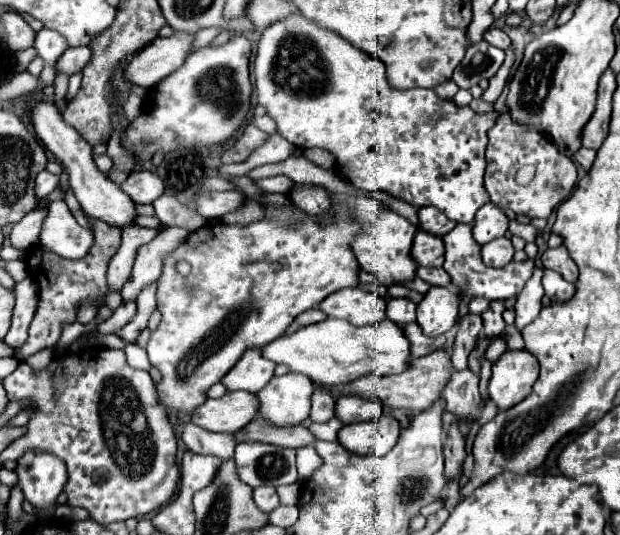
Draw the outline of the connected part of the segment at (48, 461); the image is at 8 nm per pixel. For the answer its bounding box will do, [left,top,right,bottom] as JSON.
[16,453,68,511]

